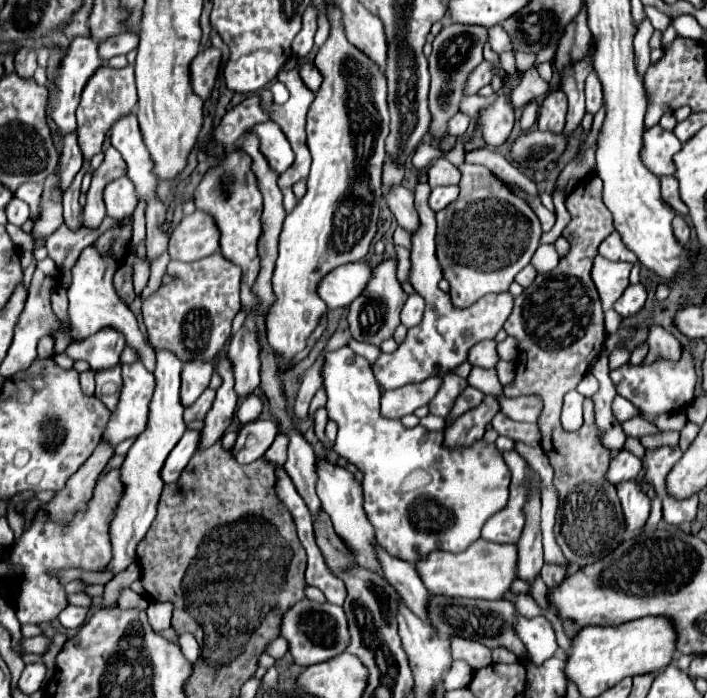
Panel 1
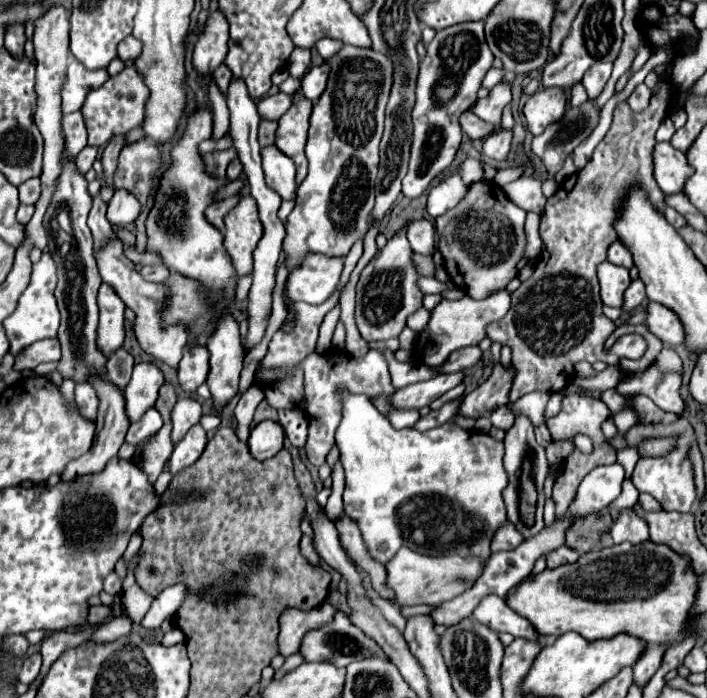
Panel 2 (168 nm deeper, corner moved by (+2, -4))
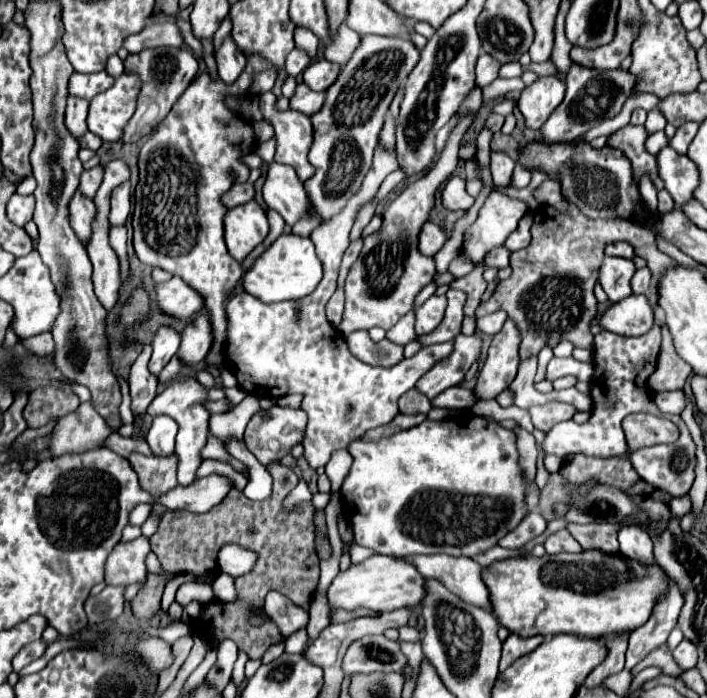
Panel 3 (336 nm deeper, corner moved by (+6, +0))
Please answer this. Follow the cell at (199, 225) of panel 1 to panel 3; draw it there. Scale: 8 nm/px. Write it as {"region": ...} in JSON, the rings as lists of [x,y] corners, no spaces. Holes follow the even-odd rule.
{"region":[[[236,183],[224,197],[222,197],[222,203],[226,207],[236,207],[236,205],[242,205],[242,203],[248,203],[254,199],[254,185],[252,183]]]}

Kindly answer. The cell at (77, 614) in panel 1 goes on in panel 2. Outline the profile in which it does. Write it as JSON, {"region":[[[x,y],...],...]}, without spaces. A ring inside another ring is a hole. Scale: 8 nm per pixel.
{"region":[[[98,605],[98,607],[88,607],[88,613],[86,613],[86,625],[100,625],[108,619],[110,615],[110,607],[106,605]]]}

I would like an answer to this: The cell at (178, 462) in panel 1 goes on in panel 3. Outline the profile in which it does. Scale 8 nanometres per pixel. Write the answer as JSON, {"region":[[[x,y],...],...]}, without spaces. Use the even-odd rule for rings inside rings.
{"region":[[[178,377],[170,381],[148,405],[148,415],[158,417],[158,415],[168,415],[178,423],[178,435],[176,435],[176,457],[178,457],[178,483],[180,485],[192,485],[196,479],[196,471],[202,463],[202,449],[208,439],[208,419],[210,413],[206,409],[208,401],[208,391],[202,387],[196,379],[192,377]]]}

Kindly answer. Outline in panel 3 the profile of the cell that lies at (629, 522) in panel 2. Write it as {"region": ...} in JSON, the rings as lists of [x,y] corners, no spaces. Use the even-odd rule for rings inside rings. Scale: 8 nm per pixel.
{"region":[[[622,527],[618,533],[620,541],[620,553],[630,559],[638,561],[644,567],[650,567],[654,563],[654,553],[652,553],[652,539],[648,533],[640,531],[638,527]]]}

